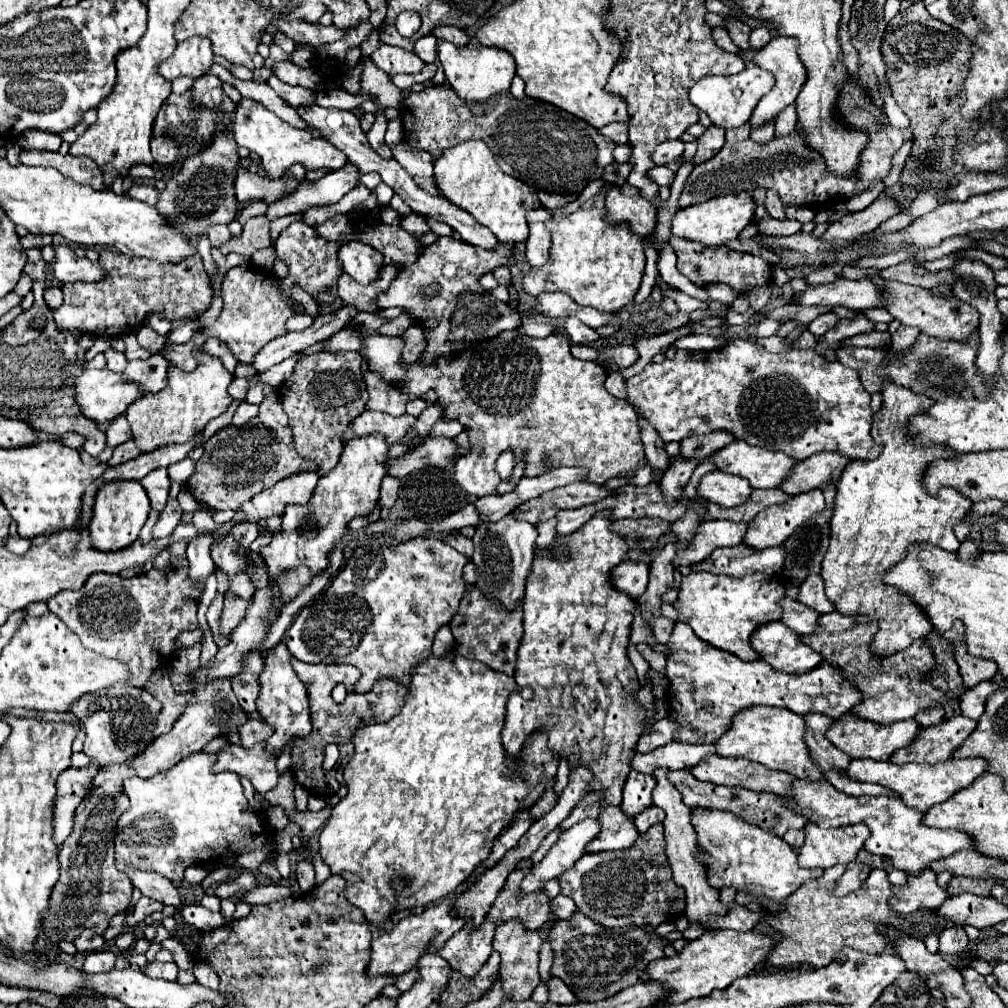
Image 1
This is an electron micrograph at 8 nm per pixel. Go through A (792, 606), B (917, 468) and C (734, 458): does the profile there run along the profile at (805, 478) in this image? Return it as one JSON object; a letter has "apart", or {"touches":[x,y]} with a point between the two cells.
{"A":"apart","B":{"touches":[842,471]},"C":{"touches":[788,473]}}

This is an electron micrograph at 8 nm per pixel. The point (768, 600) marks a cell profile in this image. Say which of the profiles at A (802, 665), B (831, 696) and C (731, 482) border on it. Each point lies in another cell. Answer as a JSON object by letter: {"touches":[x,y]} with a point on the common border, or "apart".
{"A":{"touches":[753,632]},"B":{"touches":[714,645]},"C":"apart"}

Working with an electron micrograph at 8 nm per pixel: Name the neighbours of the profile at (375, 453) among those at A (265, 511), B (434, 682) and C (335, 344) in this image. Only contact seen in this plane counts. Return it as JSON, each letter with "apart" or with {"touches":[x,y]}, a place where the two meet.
{"A":{"touches":[314,490]},"B":"apart","C":"apart"}

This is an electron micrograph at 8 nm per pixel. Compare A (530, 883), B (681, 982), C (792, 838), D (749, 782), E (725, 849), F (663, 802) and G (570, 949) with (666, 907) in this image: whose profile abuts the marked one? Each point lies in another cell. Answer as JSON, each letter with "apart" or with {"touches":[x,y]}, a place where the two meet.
{"A":{"touches":[572,866]},"B":"apart","C":"apart","D":"apart","E":"apart","F":{"touches":[667,858]},"G":{"touches":[612,927]}}

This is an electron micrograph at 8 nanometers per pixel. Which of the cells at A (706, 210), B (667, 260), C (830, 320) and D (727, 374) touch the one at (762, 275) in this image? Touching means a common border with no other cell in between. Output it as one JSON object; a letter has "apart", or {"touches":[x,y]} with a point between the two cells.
{"A":{"touches":[697,241]},"B":{"touches":[679,271]},"C":"apart","D":"apart"}

